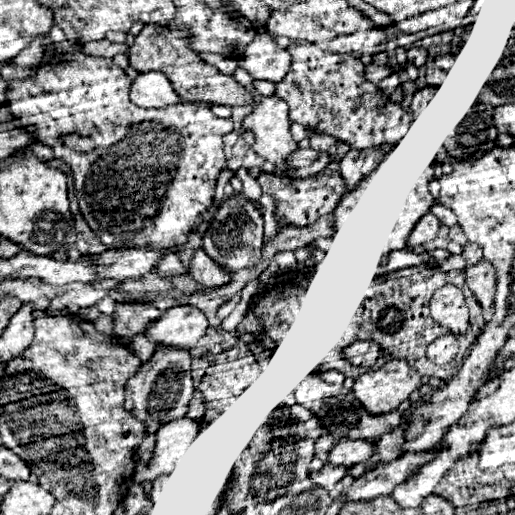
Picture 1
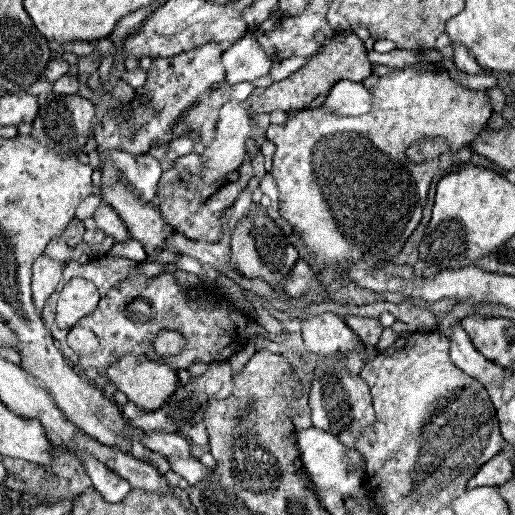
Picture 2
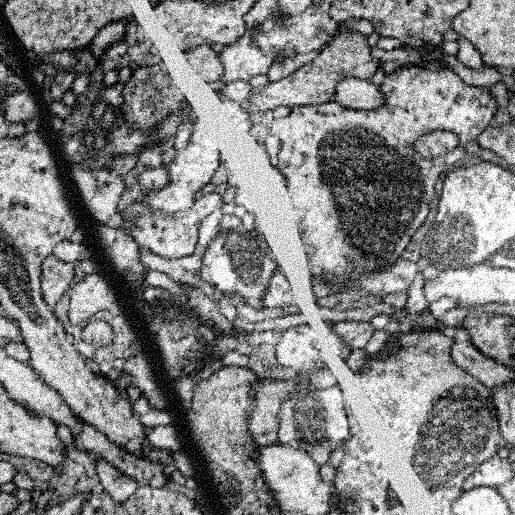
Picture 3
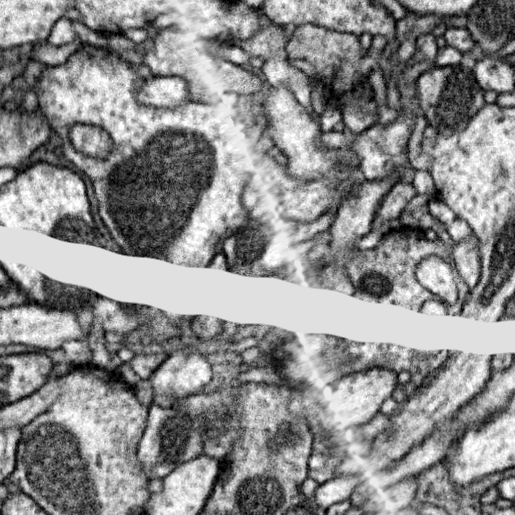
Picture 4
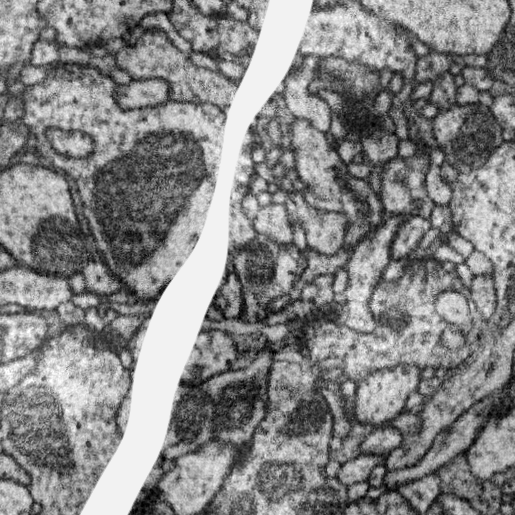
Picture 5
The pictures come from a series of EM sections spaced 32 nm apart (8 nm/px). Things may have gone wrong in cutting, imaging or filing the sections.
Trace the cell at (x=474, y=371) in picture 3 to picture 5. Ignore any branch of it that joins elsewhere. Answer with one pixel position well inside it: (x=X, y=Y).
(x=1, y=378)

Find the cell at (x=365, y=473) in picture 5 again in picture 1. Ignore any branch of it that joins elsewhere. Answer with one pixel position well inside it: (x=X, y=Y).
(x=329, y=476)

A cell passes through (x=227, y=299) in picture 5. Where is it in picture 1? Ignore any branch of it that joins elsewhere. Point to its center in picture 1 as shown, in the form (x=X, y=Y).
(x=204, y=271)

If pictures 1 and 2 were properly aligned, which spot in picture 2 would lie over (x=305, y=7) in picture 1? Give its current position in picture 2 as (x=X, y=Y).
(x=205, y=9)

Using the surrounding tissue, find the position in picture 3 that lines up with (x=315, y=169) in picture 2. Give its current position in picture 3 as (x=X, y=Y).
(x=325, y=163)

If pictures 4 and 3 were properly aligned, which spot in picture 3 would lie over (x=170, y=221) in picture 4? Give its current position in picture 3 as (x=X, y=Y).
(x=355, y=223)

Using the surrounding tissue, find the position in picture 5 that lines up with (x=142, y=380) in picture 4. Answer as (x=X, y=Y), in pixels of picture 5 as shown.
(x=126, y=340)

